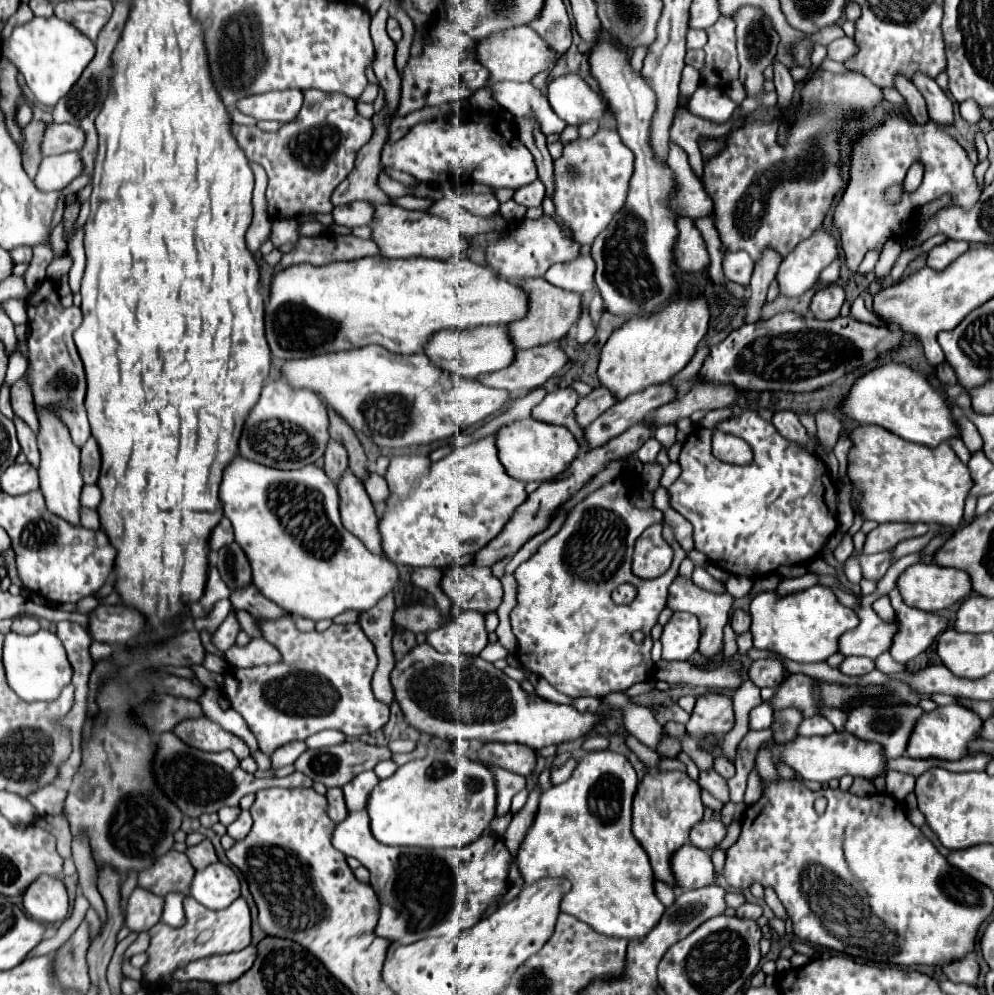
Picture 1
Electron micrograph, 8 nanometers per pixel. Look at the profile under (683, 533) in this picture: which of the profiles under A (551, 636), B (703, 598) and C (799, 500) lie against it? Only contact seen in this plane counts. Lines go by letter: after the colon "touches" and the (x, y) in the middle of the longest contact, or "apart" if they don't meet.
A: touches (673, 533)
B: apart
C: touches (687, 520)

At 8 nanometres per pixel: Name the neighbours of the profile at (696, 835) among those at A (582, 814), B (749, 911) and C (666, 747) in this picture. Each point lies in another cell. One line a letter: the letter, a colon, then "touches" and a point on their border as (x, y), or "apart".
A: apart
B: apart
C: apart

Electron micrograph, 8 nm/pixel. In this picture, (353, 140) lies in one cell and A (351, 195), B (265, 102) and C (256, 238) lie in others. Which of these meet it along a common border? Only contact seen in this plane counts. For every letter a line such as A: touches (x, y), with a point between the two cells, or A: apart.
A: touches (353, 168)
B: touches (299, 109)
C: touches (265, 189)

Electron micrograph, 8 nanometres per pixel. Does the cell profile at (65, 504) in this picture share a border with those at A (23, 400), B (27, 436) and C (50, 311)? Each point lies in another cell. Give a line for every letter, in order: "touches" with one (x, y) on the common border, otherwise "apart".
A: touches (38, 422)
B: touches (39, 452)
C: touches (63, 424)

